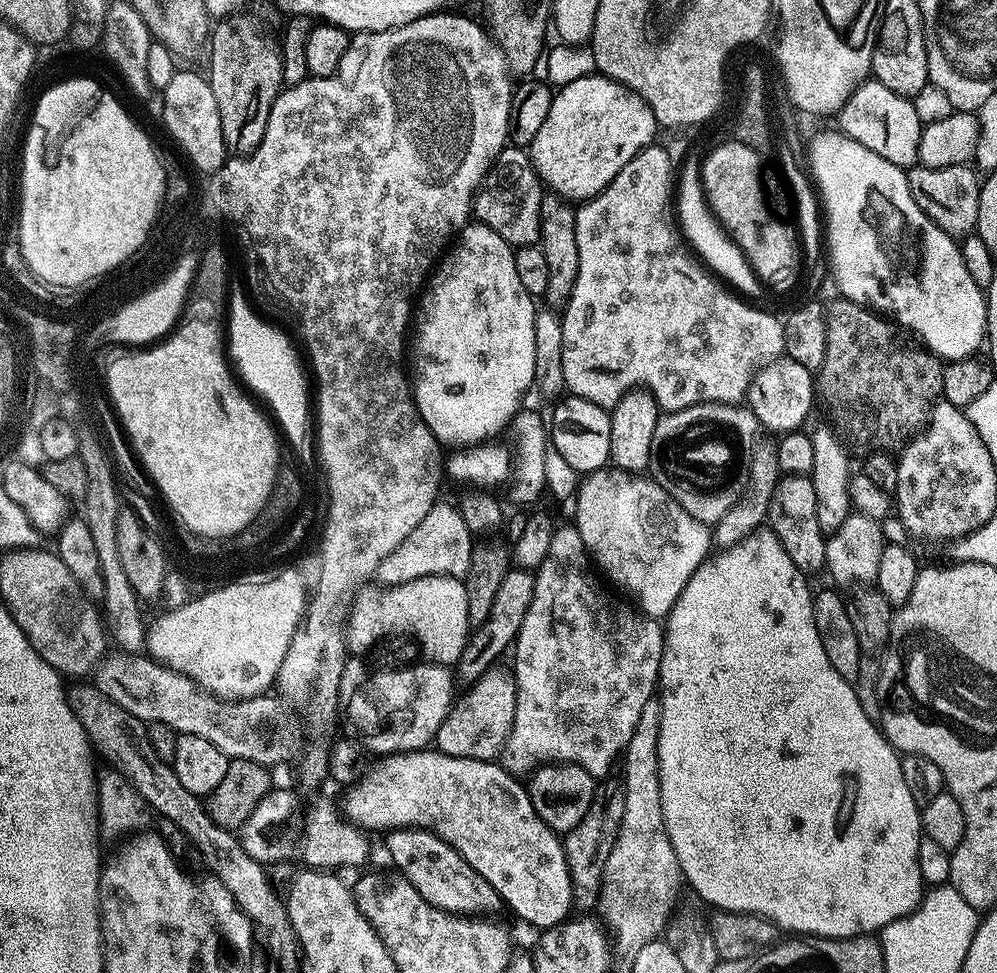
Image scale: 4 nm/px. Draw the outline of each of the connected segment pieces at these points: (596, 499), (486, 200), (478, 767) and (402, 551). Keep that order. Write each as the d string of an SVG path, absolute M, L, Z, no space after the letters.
M605 466L589 473L583 480L575 493L576 514L572 520L585 551L593 556L612 581L638 598L637 605L645 615L655 620L667 617L694 570L711 553L710 546L714 544L711 527L698 522L664 487L658 486L647 475Z
M506 146L496 156L492 168L480 185L474 201L474 216L490 226L503 240L516 248L540 244L540 211L546 195L545 185L532 164L532 157L523 147Z
M439 750L394 752L381 755L377 760L380 761L347 789L342 812L349 824L361 830L373 828L380 833L397 828L423 828L433 832L494 886L501 901L518 919L533 924L536 930L552 928L569 919L573 909L572 883L561 837L538 818L527 787L519 784L516 781L519 779L507 768L491 760L454 758Z
M438 502L410 530L410 534L399 544L394 551L376 567L375 577L383 585L395 585L410 582L412 579L428 575L444 575L463 578L470 570L470 558L474 547L474 533L466 526L459 507L455 503L444 504Z

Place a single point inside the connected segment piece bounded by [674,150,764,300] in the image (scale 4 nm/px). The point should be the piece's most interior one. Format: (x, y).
(699, 229)

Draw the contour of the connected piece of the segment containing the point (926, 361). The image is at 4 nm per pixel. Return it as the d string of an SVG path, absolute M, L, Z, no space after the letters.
M836 298L832 305L829 303L824 321L826 348L822 366L814 376L814 392L819 403L821 400L828 411L827 423L834 429L845 449L853 448L859 454L892 454L903 449L905 444L927 428L932 407L941 399L944 364L940 357L913 339L891 319L863 304L855 304L853 300Z

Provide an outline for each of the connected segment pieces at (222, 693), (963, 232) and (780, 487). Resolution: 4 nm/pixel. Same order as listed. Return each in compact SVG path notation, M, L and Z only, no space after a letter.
M285 567L283 570L280 570L280 571L285 570L285 572L280 572L277 574L277 576L270 577L269 580L260 580L257 582L257 584L251 584L251 582L248 581L251 579L240 578L240 579L244 579L244 580L238 581L237 584L228 584L225 586L225 588L222 588L223 586L213 587L211 590L208 590L208 591L212 591L212 592L206 593L205 596L201 598L201 600L189 599L180 608L173 608L171 610L165 611L165 613L166 613L165 616L158 617L157 620L153 622L153 624L151 621L150 627L147 629L147 632L146 632L146 648L147 648L147 651L150 653L152 659L159 662L159 663L164 664L168 668L174 669L175 672L180 672L186 678L193 680L196 683L196 685L198 685L200 688L203 688L205 692L209 692L211 696L219 697L222 700L251 700L252 697L254 697L254 696L264 696L265 693L267 693L267 691L266 691L267 688L271 689L273 687L273 685L275 685L276 675L278 674L278 670L282 666L282 658L286 658L286 650L288 649L288 647L290 646L290 642L294 638L294 634L296 633L296 629L301 627L302 617L305 615L305 612L306 612L306 601L304 602L304 584L302 581L300 581L300 576L298 573L295 572L294 569L292 569L292 568L287 569L287 568L288 567Z
M951 164L941 168L913 166L907 169L908 185L914 194L914 202L946 234L954 238L971 236L978 222L978 198L981 177L968 164Z
M781 475L770 502L766 524L778 538L778 542L782 542L782 546L786 550L786 554L790 554L790 560L794 562L794 566L798 566L805 574L813 574L812 572L818 571L819 568L821 571L825 567L826 536L818 526L817 510L818 502L814 494L811 475Z

